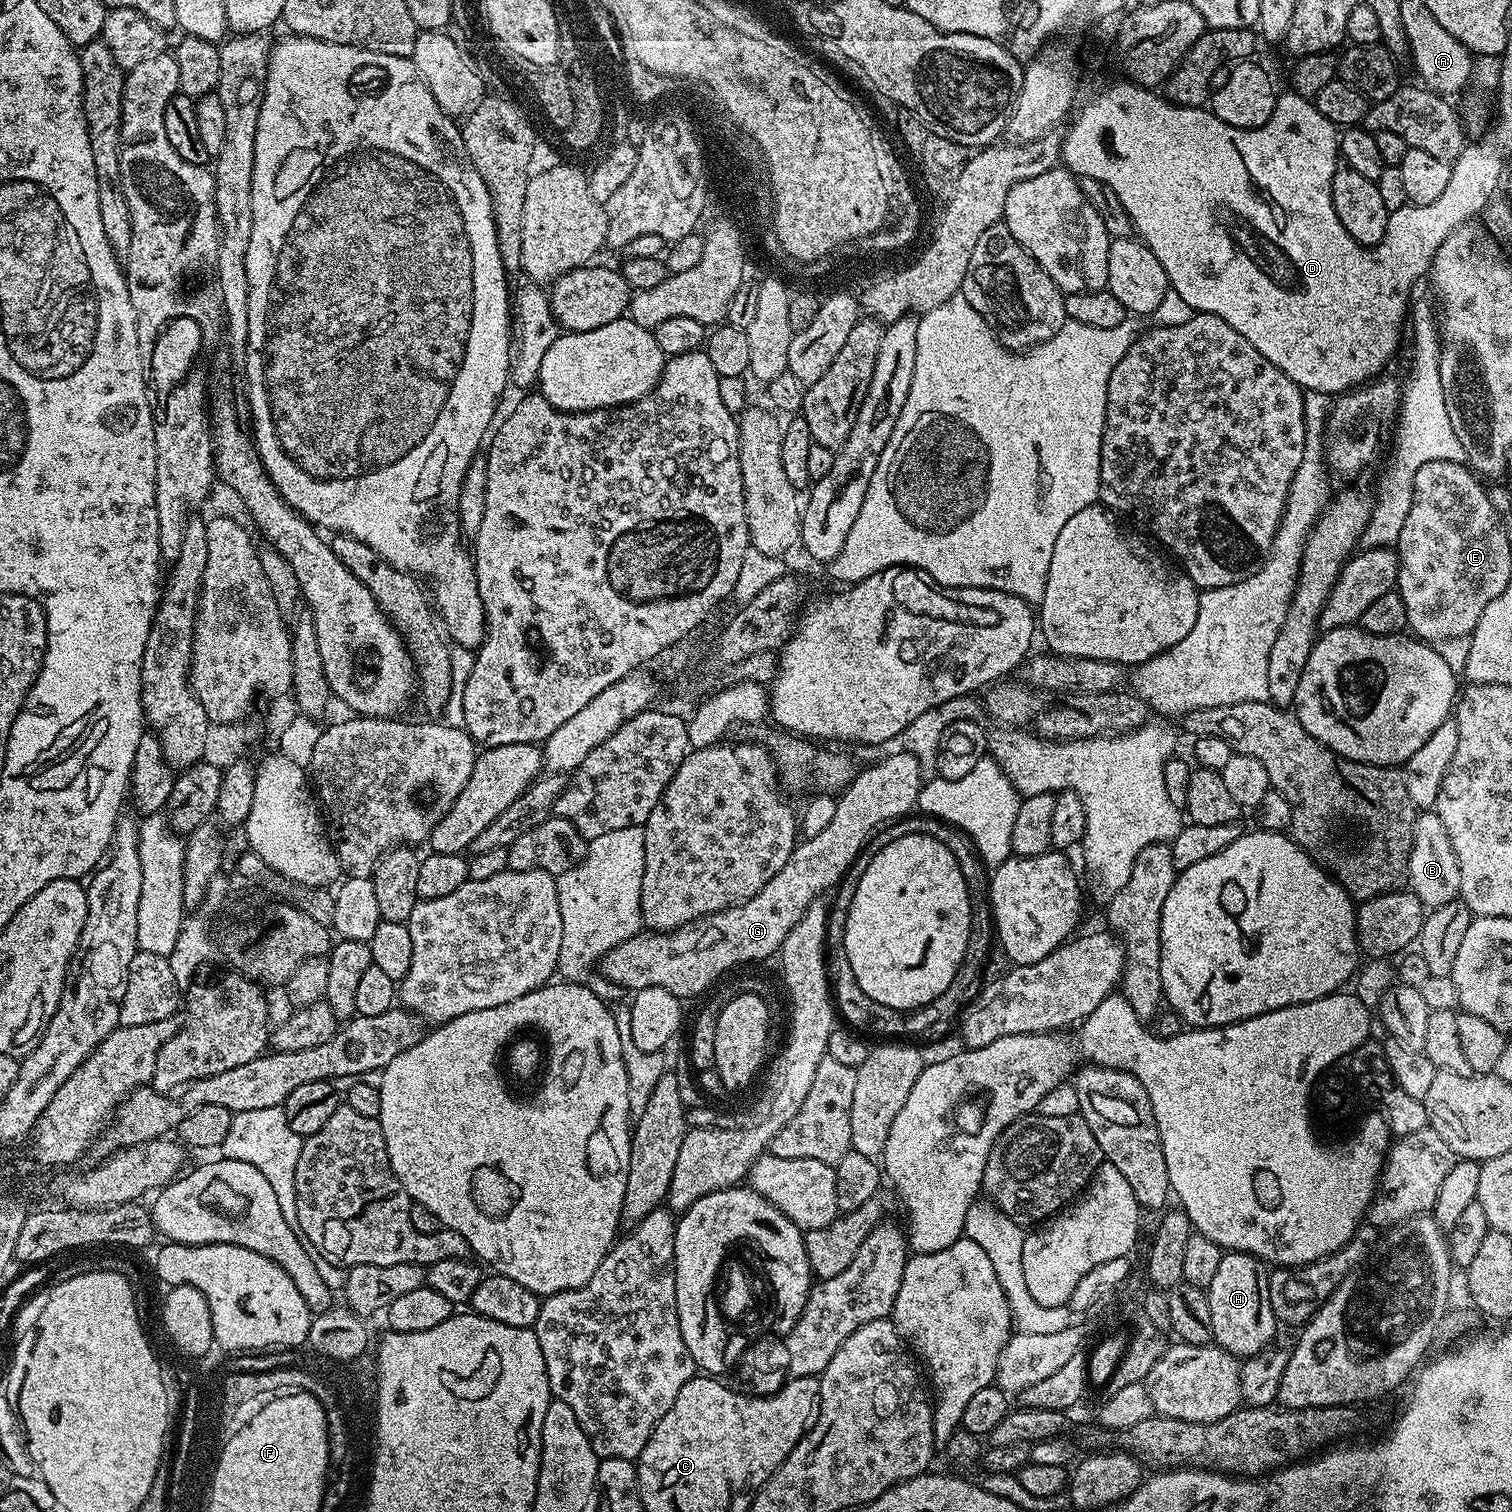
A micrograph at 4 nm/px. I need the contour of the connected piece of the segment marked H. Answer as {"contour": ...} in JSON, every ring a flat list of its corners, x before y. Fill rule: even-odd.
{"contour":[[1225,1251,1222,1262,1218,1262,1214,1282,1210,1282,1206,1289,1212,1339,1217,1348,1224,1348,1237,1358,1247,1358,1275,1341,1272,1339,1276,1336,1278,1321,1270,1306,1268,1274,1264,1261,1250,1253]]}

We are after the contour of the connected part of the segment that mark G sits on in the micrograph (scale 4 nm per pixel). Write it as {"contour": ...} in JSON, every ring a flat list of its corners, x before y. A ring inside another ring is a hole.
{"contour":[[896,752,869,768,861,767,855,778,848,783,848,787,839,793,834,818,827,827,813,837,801,839,790,854,786,866,782,866,782,870,778,870,778,874,774,874,774,878,770,878,770,882,766,882,766,886,762,886,762,890,754,894,754,898,705,916,702,920,695,920,685,928,675,928,673,932,637,932,605,954,602,961,603,979,615,987,617,984,620,988,632,988,633,993,641,992,644,988,661,988,670,990,670,994,675,996,687,998,702,995,723,972,728,972,739,964,748,964,751,960,767,961,775,957,786,942,786,934,790,934,798,918,802,918,808,907,821,899,820,895,827,888,828,891,835,889,872,833,893,820,909,815,917,807,922,777,920,778,920,760,915,756,917,753,912,752]]}

